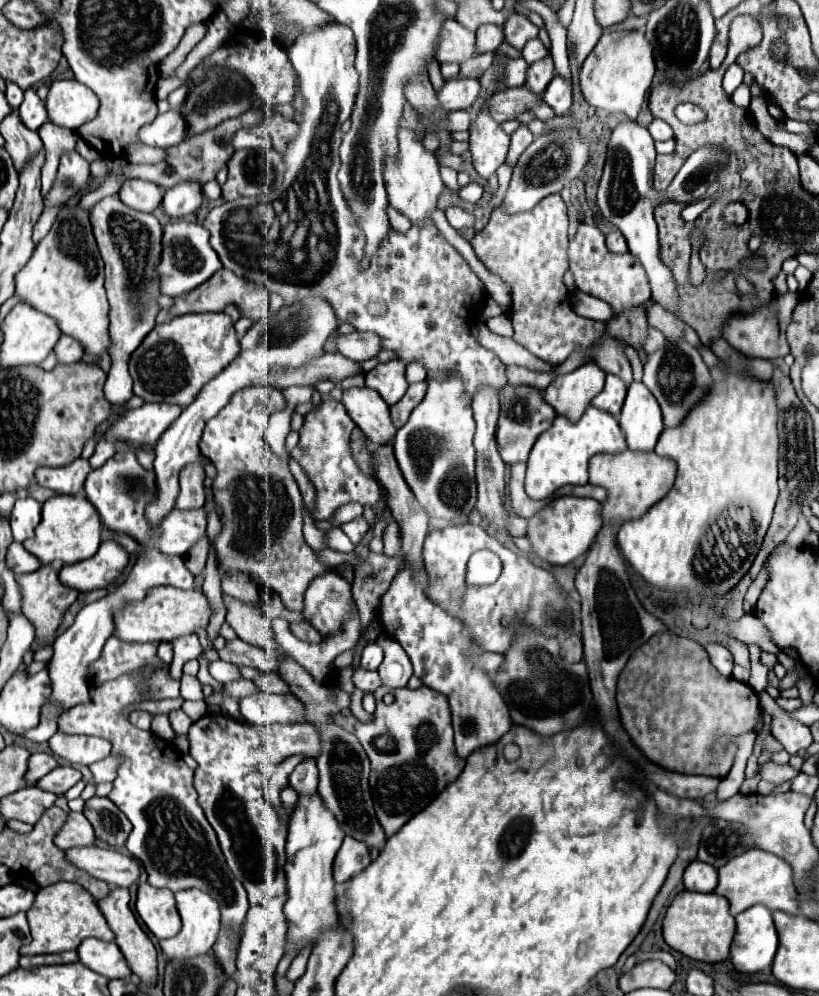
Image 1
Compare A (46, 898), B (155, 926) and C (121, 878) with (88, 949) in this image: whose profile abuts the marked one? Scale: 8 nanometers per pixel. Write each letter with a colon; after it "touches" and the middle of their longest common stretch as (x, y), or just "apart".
A: touches (95, 938)
B: apart
C: apart

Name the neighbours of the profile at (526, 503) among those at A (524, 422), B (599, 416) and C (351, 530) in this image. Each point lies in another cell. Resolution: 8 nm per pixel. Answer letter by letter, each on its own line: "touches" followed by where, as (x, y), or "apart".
A: touches (517, 462)
B: touches (525, 489)
C: apart

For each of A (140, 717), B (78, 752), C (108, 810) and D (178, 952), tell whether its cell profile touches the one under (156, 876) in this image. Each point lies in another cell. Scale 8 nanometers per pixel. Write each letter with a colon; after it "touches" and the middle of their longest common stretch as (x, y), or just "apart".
A: touches (135, 725)
B: touches (88, 735)
C: touches (125, 816)
D: touches (209, 896)

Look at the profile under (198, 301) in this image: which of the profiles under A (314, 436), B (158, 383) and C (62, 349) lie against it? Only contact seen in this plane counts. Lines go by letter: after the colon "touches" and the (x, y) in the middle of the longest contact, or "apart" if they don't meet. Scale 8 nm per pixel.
A: apart
B: touches (199, 312)
C: apart

